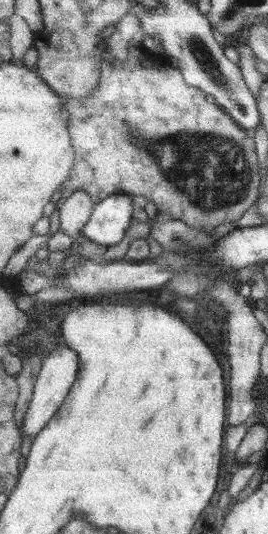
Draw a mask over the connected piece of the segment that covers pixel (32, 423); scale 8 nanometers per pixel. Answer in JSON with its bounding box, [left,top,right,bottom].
[21,340,80,438]

